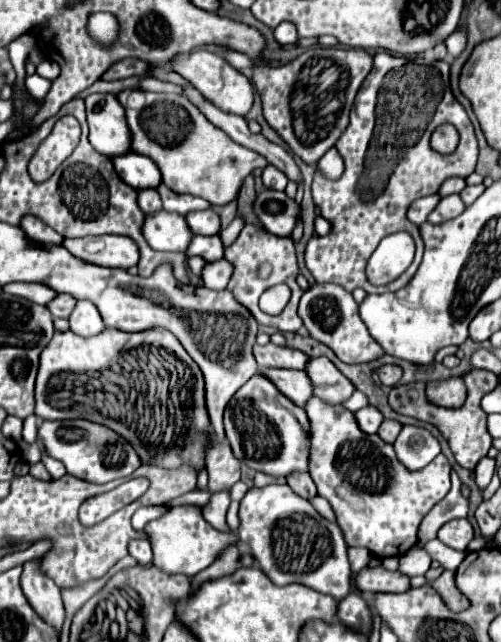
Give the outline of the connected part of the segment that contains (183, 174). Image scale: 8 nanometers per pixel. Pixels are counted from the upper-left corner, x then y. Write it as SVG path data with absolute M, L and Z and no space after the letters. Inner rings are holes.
M130 91L118 93L118 101L126 107L126 119L132 129L132 151L150 157L174 193L188 193L210 201L214 207L224 207L238 199L244 179L268 161L230 139L222 129L212 125L204 113L190 103L190 99L168 93L148 93L142 111L128 109L126 99ZM186 133L186 137L184 137Z

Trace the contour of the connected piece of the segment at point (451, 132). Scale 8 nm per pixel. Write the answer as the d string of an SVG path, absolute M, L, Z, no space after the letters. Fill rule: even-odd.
M444 124L432 134L430 146L435 151L447 155L456 149L458 142L459 134L456 128L453 125Z

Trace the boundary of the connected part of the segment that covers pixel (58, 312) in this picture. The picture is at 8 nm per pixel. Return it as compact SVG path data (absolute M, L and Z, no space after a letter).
M58 295L54 301L48 303L52 317L62 317L62 319L68 319L74 307L76 307L76 299L72 299L70 295Z

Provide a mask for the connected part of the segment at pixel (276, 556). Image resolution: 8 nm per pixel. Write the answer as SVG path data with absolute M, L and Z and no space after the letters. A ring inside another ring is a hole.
M272 483L266 487L252 487L240 501L240 541L252 547L260 569L276 583L302 583L320 593L344 599L352 593L348 545L338 525L318 515L318 511L302 501L288 483Z

